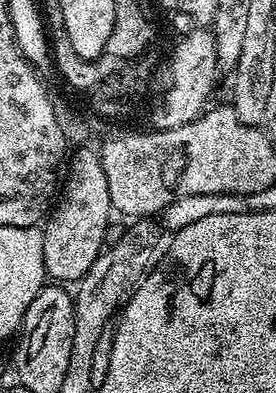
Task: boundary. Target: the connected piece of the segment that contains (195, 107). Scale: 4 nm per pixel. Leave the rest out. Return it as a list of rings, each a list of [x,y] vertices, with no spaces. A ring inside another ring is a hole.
[[[190,28],[178,41],[181,42],[174,47],[169,57],[169,86],[162,97],[154,99],[153,110],[149,113],[154,130],[175,129],[200,117],[207,105],[205,100],[212,93],[213,84],[219,76],[215,39],[208,28]]]

